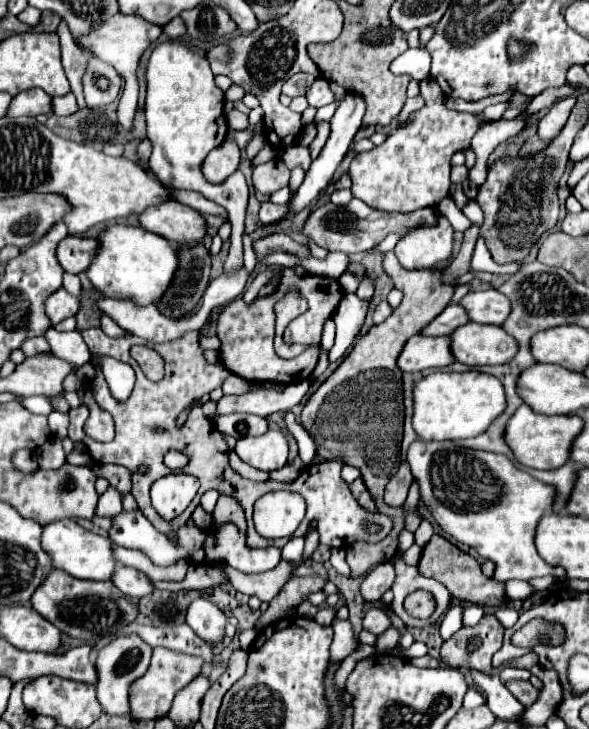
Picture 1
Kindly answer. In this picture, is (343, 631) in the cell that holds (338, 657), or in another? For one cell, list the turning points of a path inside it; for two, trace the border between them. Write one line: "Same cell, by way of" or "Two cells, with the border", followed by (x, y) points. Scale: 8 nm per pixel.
Same cell, by way of (344, 644)

